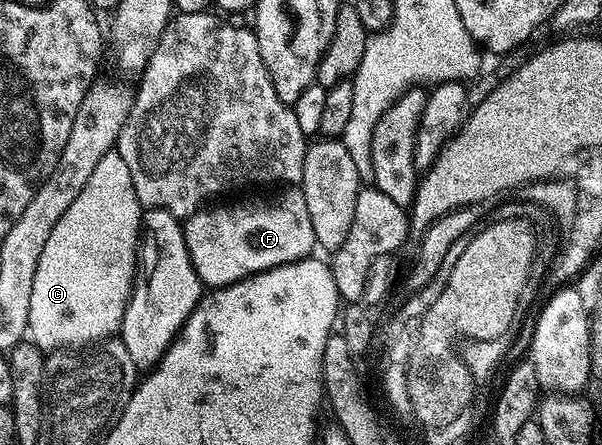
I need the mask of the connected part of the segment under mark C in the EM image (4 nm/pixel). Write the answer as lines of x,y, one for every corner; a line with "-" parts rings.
118,150
109,151
104,153
104,157
100,157
96,169
92,169
92,177
88,177
88,183
84,185
84,189
80,189
80,195
76,197
76,201
72,201
72,205
68,205
68,210
74,211
74,255
70,255
70,251
62,251
62,255
58,255
58,243
62,243
62,239
58,239
58,231
62,231
62,223
56,221
56,227
52,229
48,241
44,244
44,251
40,253
40,261
36,265
36,277
32,277
32,299
28,301
26,329
29,342
34,342
31,344
43,353
63,348
65,345
95,343
99,339
108,339
119,334
126,302
130,296
130,288
134,286
134,268
138,262
138,245
144,208
136,197
136,189
132,185
132,173
128,173
128,165
124,165
124,157
120,157

